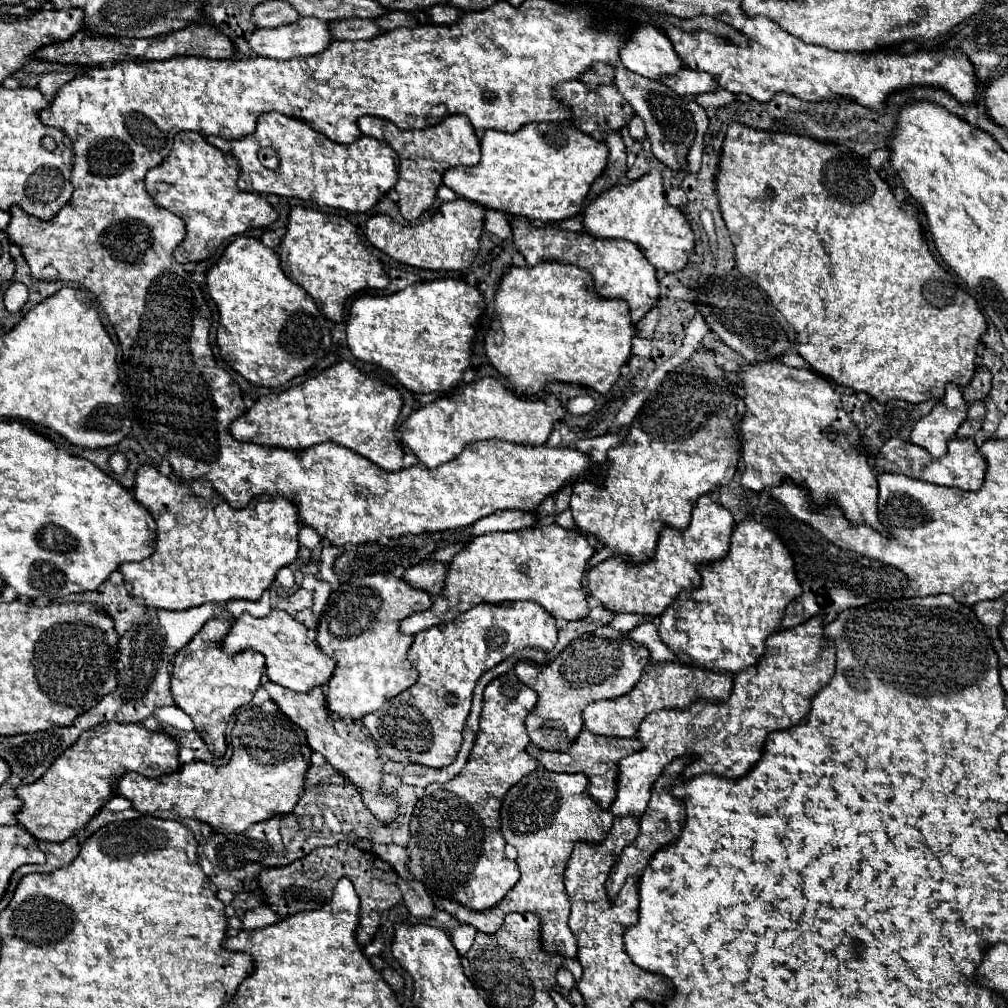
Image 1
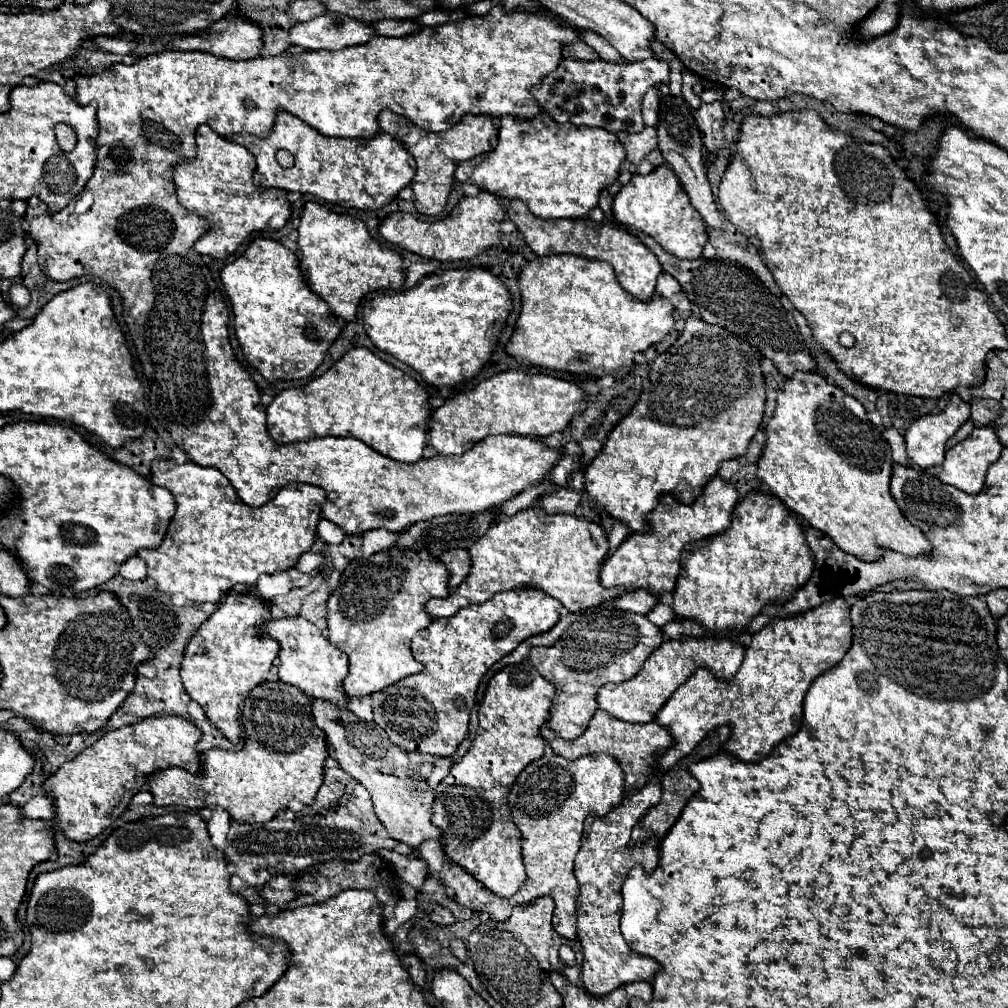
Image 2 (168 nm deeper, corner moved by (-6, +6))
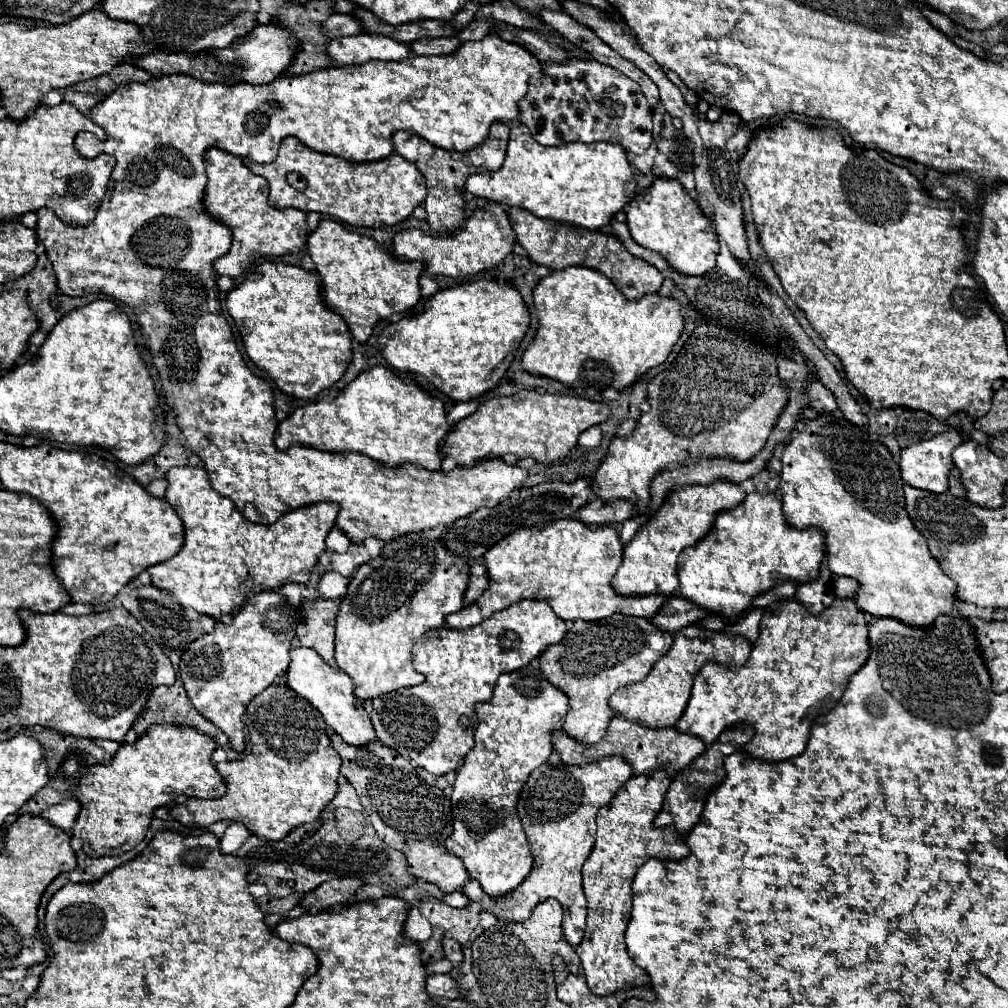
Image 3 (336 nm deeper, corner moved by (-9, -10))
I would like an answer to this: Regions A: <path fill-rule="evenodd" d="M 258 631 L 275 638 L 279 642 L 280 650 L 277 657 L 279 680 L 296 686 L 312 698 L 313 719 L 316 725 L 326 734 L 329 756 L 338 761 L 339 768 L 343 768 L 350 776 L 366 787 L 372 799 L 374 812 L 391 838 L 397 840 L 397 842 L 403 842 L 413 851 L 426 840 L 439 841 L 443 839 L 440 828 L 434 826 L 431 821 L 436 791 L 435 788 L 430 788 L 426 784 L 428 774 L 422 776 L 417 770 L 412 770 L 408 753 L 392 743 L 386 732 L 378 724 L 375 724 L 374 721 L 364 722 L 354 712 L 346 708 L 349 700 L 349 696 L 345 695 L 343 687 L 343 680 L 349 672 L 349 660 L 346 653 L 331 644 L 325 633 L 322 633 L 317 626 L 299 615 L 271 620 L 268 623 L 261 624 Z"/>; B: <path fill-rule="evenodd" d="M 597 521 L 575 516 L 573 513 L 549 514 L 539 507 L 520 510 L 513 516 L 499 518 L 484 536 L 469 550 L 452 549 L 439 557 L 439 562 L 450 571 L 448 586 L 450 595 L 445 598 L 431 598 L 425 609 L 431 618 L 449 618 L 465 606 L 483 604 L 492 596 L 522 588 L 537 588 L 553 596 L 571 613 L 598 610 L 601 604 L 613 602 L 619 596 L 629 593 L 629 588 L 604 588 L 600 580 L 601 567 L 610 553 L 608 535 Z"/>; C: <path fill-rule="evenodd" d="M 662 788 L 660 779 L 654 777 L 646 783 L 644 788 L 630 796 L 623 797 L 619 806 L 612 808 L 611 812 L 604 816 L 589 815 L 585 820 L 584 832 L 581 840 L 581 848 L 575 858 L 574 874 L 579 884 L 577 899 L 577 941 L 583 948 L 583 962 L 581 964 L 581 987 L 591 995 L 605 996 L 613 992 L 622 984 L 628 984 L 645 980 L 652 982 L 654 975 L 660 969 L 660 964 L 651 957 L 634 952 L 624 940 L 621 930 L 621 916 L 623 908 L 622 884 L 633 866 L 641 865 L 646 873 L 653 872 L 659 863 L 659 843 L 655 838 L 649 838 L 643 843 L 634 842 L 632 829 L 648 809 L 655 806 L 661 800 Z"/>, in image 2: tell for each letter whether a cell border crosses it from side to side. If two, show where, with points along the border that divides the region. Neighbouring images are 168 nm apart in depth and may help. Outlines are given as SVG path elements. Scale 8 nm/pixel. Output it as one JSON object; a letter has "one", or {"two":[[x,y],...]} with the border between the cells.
{"A":{"two":[[312,699],[325,699],[338,707],[345,708]]},"B":{"two":[[469,550],[470,566],[467,576],[455,590],[450,592]]},"C":"one"}

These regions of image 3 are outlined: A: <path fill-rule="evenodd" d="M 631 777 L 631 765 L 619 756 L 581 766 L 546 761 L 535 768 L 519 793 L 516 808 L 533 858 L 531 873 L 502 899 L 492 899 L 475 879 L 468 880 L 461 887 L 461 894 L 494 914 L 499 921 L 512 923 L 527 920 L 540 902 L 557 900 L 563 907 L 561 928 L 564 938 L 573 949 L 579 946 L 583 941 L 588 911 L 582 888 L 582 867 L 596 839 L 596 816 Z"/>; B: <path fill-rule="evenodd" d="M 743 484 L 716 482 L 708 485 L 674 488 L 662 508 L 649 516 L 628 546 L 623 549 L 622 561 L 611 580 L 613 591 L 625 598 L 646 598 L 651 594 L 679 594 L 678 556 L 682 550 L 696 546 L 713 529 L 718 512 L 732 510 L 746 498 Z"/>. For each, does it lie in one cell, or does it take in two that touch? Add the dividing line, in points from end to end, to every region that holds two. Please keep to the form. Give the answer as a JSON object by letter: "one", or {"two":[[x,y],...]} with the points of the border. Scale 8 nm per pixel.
{"A":"one","B":"one"}

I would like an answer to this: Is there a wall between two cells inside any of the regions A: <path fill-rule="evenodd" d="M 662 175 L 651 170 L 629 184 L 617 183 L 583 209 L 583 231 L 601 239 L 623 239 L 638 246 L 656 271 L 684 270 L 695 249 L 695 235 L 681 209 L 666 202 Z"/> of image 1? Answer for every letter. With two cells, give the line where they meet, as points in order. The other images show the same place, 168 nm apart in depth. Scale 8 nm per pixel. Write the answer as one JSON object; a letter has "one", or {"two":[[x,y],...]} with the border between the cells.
{"A":"one"}

